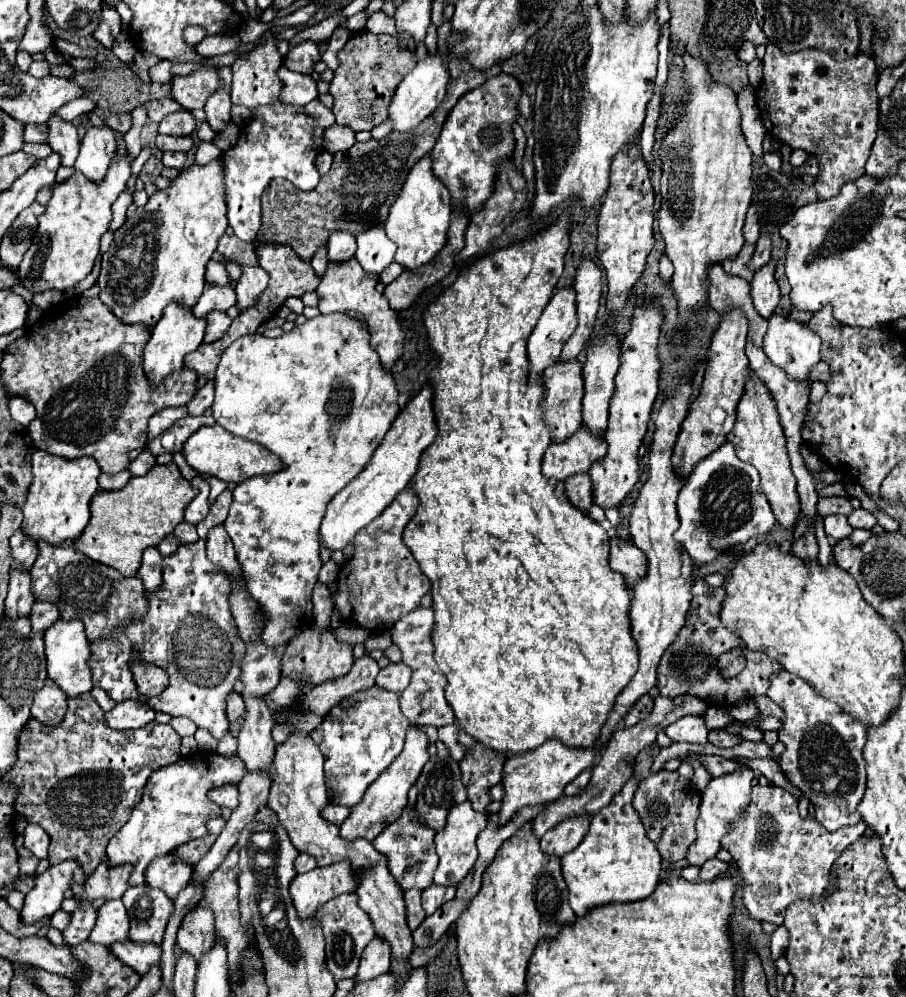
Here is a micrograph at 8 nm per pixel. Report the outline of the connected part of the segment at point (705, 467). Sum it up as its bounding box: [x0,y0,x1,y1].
[674,443,778,565]

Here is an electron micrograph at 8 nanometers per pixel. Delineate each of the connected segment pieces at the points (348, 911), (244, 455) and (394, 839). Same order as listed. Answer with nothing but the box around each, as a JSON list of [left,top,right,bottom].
[[312,893,374,981],[182,425,282,483],[374,805,438,891]]

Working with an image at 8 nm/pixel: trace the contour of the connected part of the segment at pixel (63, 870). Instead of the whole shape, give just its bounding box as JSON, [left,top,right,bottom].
[20,861,76,925]

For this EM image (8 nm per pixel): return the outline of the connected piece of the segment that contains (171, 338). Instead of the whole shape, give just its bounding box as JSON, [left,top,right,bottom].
[144,307,206,387]

